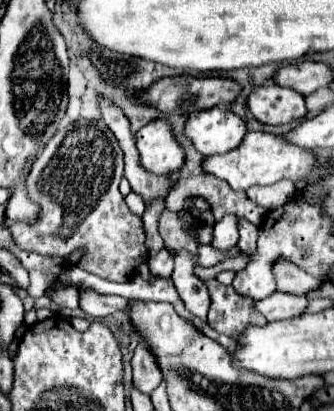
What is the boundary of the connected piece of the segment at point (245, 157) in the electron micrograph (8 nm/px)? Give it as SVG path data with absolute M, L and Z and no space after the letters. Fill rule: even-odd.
M251 131L245 135L243 143L223 155L213 155L203 161L205 173L211 173L231 185L231 189L245 191L251 185L271 185L281 179L289 179L293 183L305 181L307 175L315 169L317 157L313 151L307 149L297 149L297 145L289 145L283 135L273 135L273 133L261 133L261 131Z

